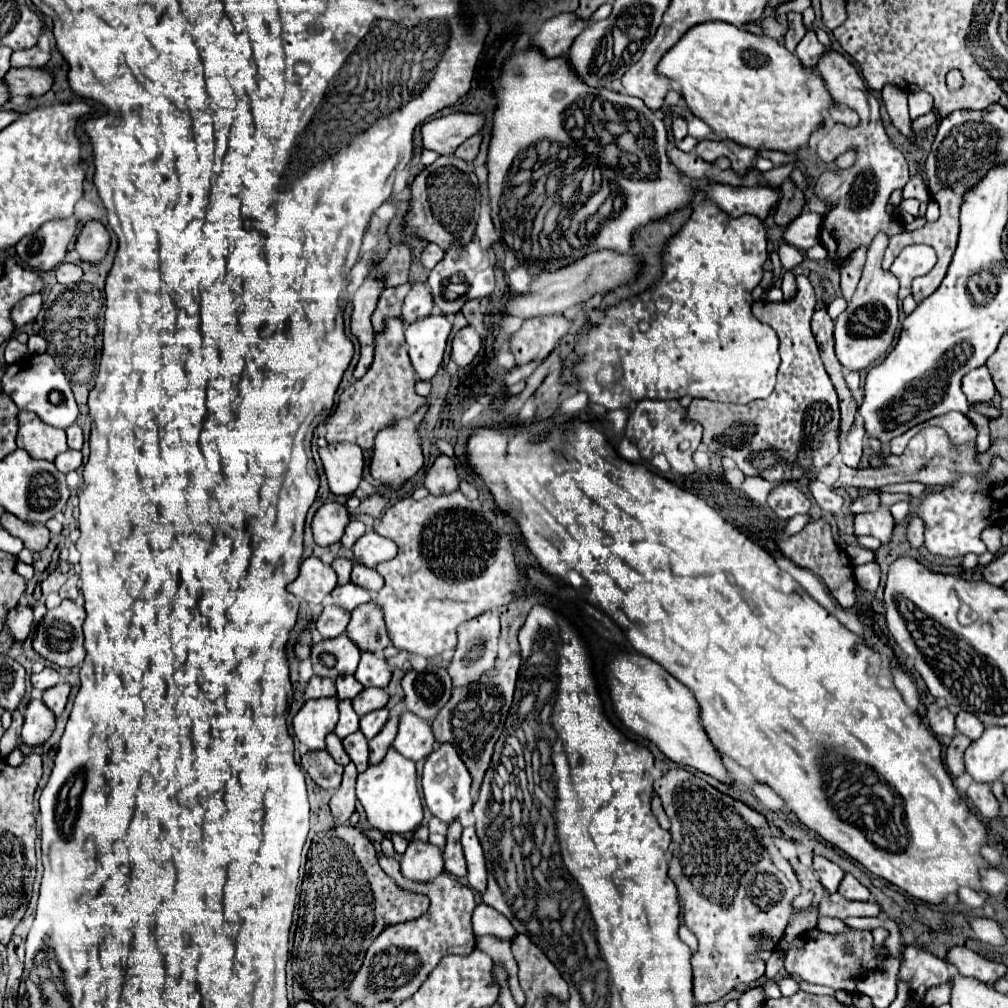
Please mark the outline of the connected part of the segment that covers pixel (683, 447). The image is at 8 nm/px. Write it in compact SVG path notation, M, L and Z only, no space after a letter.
M644 399L644 401L638 401L634 413L630 413L624 435L640 449L642 459L652 459L654 455L664 453L672 469L676 469L680 475L692 475L696 471L692 455L700 445L702 427L696 423L684 421L684 415L686 415L686 409L678 401Z

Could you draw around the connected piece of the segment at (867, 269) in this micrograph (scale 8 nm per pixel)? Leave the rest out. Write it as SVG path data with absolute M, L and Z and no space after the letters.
M878 233L870 243L866 265L862 269L862 279L856 293L852 295L844 313L836 319L834 339L836 339L836 357L848 371L862 371L880 359L892 345L896 327L898 327L898 279L882 269L882 257L888 245L888 235Z

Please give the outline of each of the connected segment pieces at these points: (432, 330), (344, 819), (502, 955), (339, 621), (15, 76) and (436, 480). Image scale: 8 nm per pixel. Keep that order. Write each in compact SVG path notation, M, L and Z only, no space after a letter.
M430 315L406 327L406 343L414 373L420 381L430 381L444 357L452 323L446 315Z
M348 763L344 767L342 785L340 785L340 789L334 793L334 797L330 801L332 815L336 817L336 823L340 823L340 825L348 823L348 819L356 811L356 777L358 777L356 765Z
M484 935L484 937L476 939L476 947L482 949L484 953L488 953L494 959L494 963L502 961L506 965L506 969L510 973L510 991L512 991L518 1007L522 1007L524 1005L524 991L520 989L520 983L518 983L518 967L516 967L516 961L512 957L510 943L504 939L492 937L492 935Z
M327 595L323 602L322 613L316 619L316 629L322 637L338 637L346 631L346 625L350 621L350 613L346 613L346 609L338 609L338 605L334 605L331 595Z
M26 67L26 69L10 69L4 81L10 87L10 95L34 95L40 97L50 91L54 77L44 67Z
M440 453L426 473L424 487L430 491L430 495L436 495L436 497L458 489L458 473L456 473L454 459Z

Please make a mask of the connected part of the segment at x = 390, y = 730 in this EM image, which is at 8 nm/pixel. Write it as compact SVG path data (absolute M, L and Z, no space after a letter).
M390 717L384 729L374 739L370 739L370 765L378 765L378 761L382 761L382 757L386 755L388 747L396 737L396 731L398 731L398 717Z

